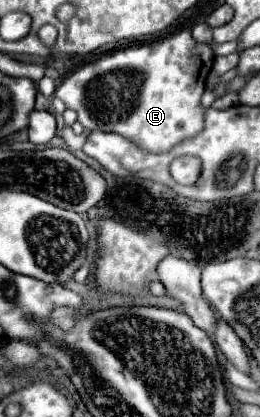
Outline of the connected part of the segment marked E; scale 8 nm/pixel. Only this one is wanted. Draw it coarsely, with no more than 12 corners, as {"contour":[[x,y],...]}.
{"contour":[[187,30],[84,65],[54,97],[166,153],[204,125]]}

